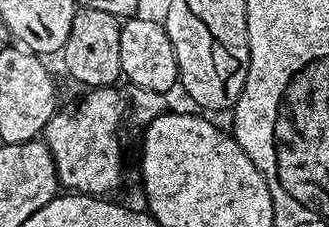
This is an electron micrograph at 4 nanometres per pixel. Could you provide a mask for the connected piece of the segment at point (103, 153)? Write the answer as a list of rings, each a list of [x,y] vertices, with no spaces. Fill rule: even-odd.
[[[108,87],[106,89],[87,89],[84,92],[84,97],[80,99],[79,103],[72,107],[72,109],[60,108],[53,116],[49,119],[49,123],[43,128],[41,137],[45,142],[47,149],[53,155],[55,160],[55,170],[59,176],[59,184],[64,190],[72,193],[90,193],[92,195],[111,195],[115,188],[123,181],[123,145],[119,142],[119,128],[122,127],[123,121],[125,125],[125,97],[124,94],[118,93],[118,88]]]

